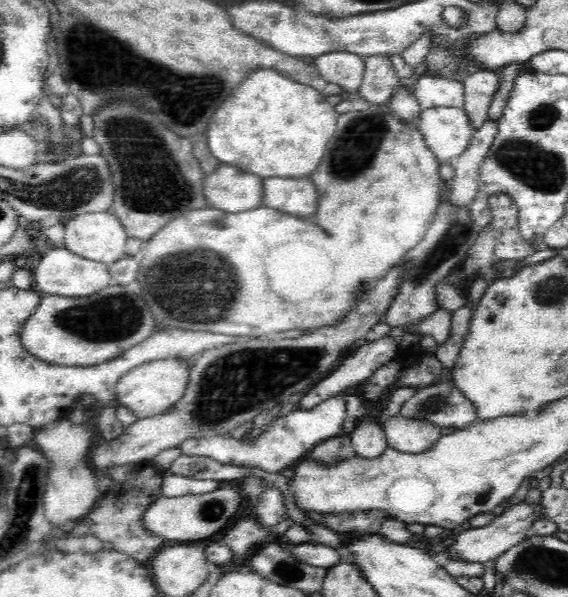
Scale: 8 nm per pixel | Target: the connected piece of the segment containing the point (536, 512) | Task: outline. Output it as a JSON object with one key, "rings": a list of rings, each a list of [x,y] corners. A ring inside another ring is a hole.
{"rings":[[[521,502],[510,508],[505,508],[503,514],[493,519],[491,524],[481,528],[471,527],[465,532],[461,532],[455,538],[455,542],[446,549],[446,553],[450,558],[464,560],[465,562],[481,562],[484,564],[493,562],[503,552],[509,550],[515,544],[519,544],[520,540],[527,537],[528,528],[534,523],[534,520],[539,518],[543,518],[541,517],[540,504],[531,505]]]}

